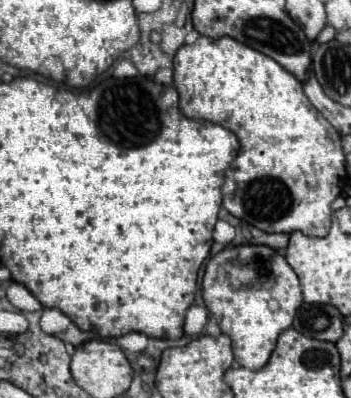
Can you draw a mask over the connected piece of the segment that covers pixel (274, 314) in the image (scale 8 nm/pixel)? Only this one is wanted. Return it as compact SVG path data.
M229 246L207 262L203 300L221 332L231 338L239 366L261 370L277 344L277 336L291 326L303 296L297 274L277 250L269 246Z

